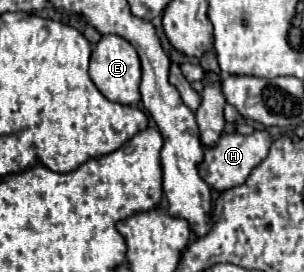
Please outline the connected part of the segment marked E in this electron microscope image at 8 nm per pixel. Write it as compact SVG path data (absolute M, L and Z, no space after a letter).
M106 34L94 46L92 56L90 56L90 78L96 84L96 88L112 102L120 102L120 104L140 102L140 90L138 90L140 78L142 78L140 58L134 46L118 34Z

